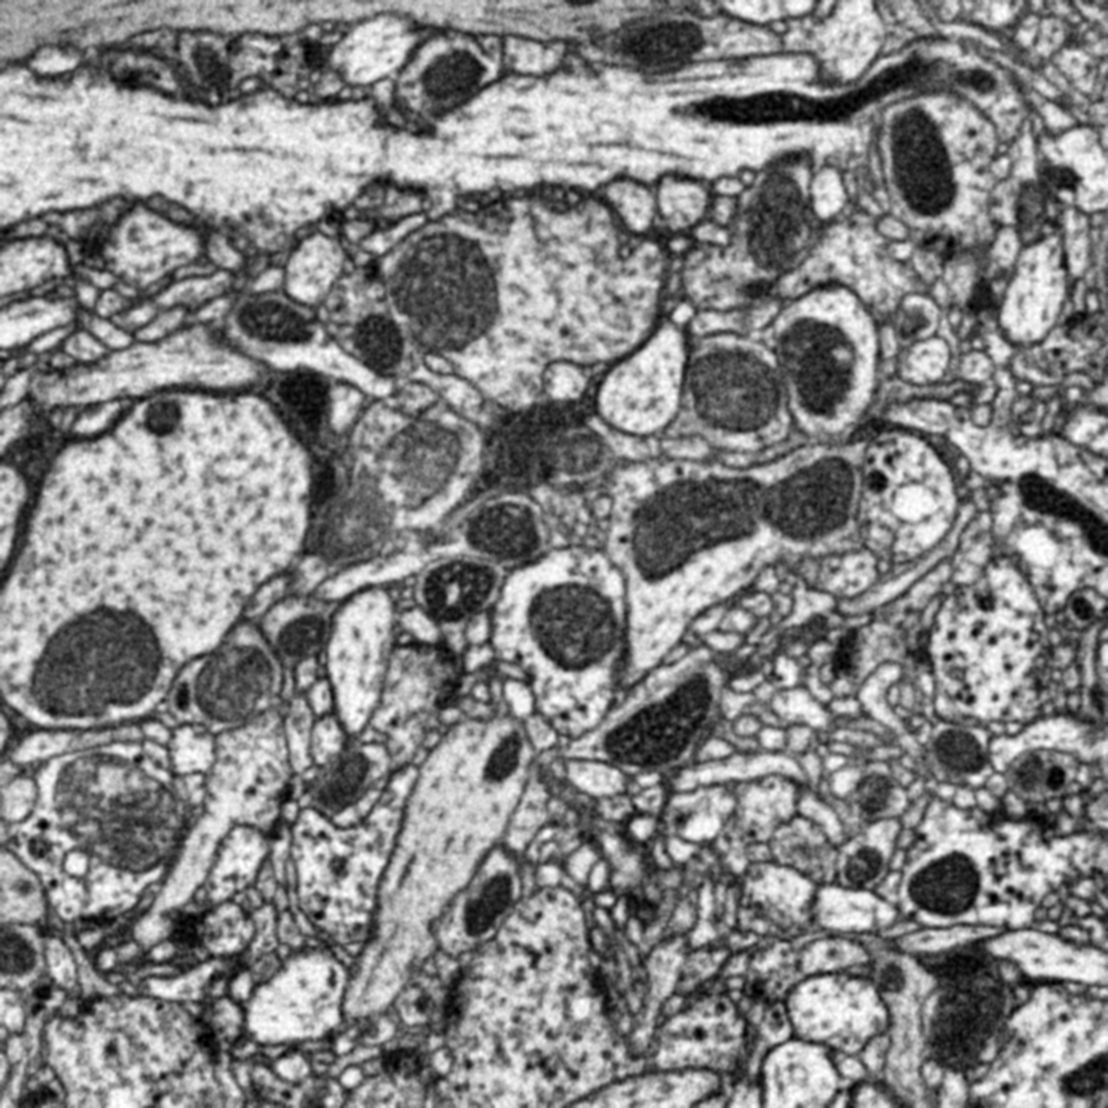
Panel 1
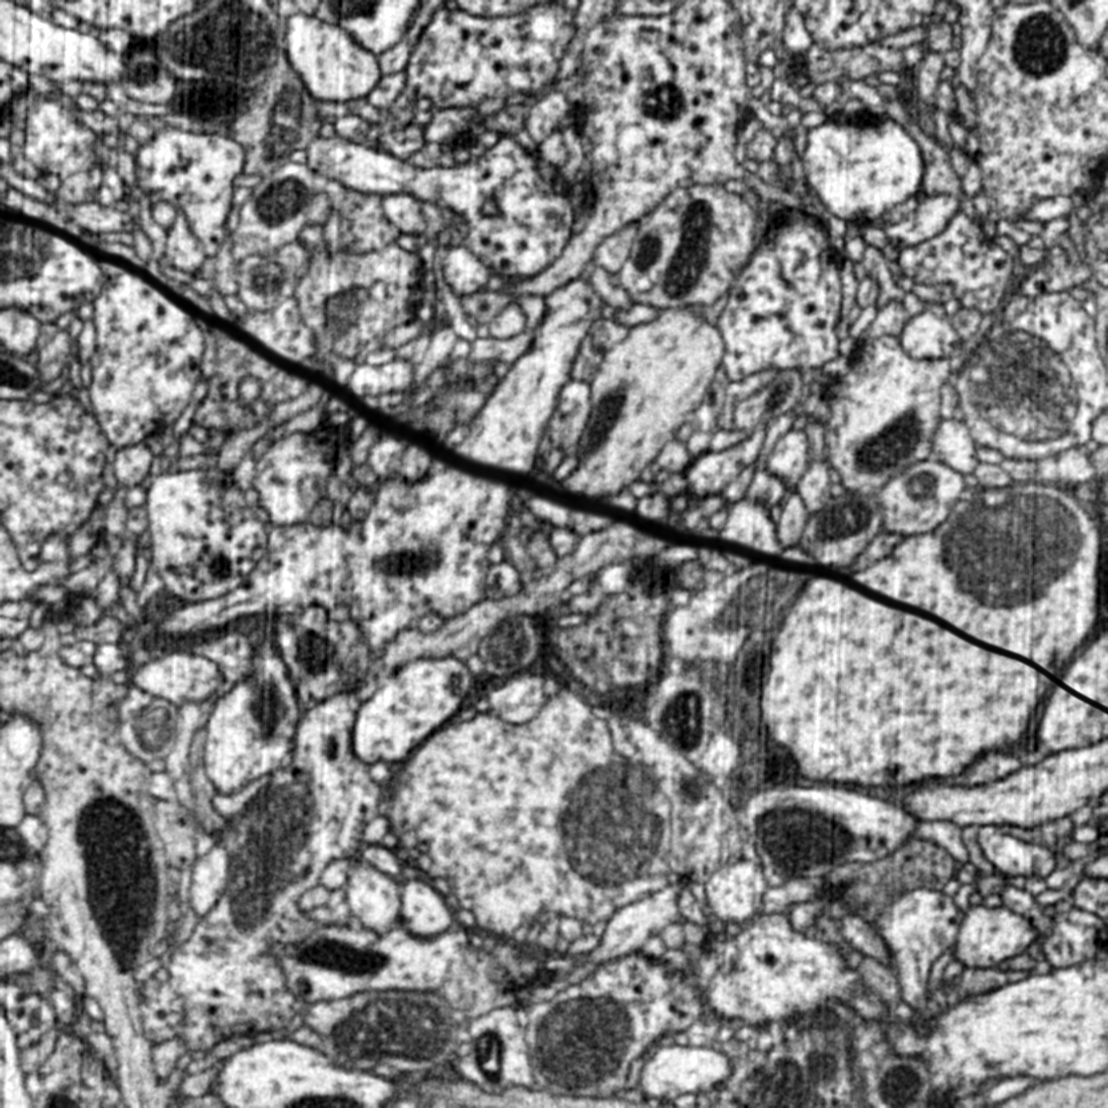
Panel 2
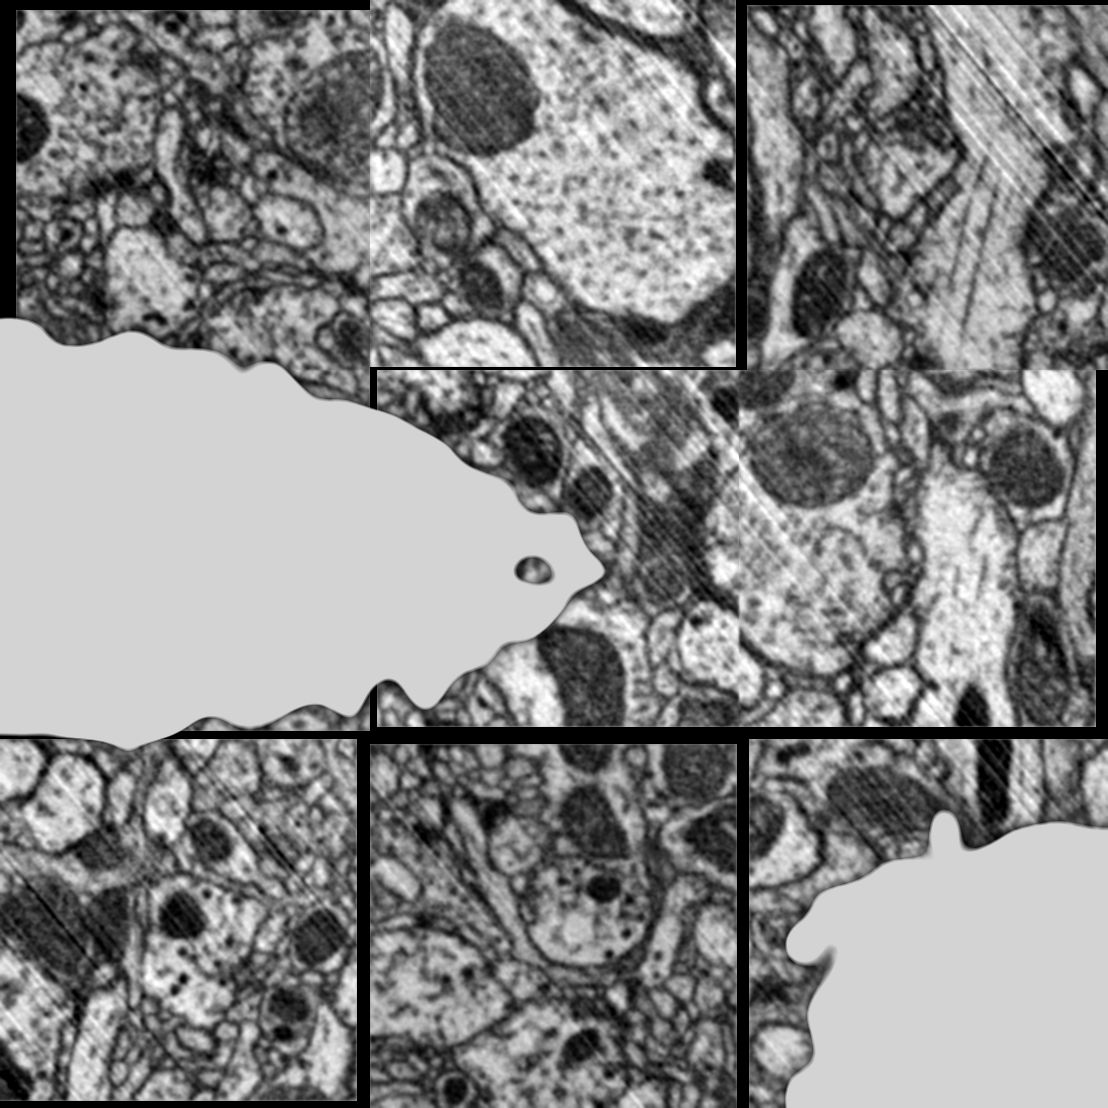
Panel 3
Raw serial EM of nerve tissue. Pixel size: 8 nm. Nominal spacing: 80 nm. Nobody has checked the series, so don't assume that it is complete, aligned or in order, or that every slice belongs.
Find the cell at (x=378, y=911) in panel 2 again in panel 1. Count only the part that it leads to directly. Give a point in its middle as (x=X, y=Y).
(x=684, y=204)

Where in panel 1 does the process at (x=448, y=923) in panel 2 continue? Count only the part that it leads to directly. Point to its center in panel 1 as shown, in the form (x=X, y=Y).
(x=637, y=206)

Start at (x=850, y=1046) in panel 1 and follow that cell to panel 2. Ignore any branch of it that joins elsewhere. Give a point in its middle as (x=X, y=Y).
(x=334, y=66)

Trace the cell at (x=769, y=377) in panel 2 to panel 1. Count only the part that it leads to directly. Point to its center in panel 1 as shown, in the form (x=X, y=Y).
(x=420, y=680)

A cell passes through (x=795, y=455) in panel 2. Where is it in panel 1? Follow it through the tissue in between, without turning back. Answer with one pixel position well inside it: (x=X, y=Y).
(x=327, y=740)

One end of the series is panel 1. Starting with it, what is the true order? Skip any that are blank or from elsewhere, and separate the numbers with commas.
1, 3, 2

